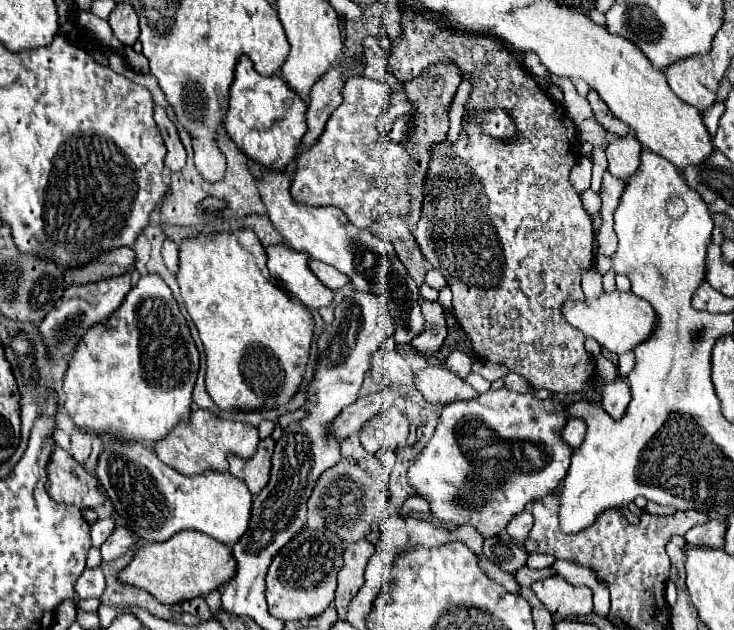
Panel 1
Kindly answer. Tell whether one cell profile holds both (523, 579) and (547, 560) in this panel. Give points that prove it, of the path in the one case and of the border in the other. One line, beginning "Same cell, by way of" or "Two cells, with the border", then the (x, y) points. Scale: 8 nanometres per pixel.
Two cells, with the border (526, 566), (530, 567), (530, 569), (535, 570), (542, 570), (548, 568)

